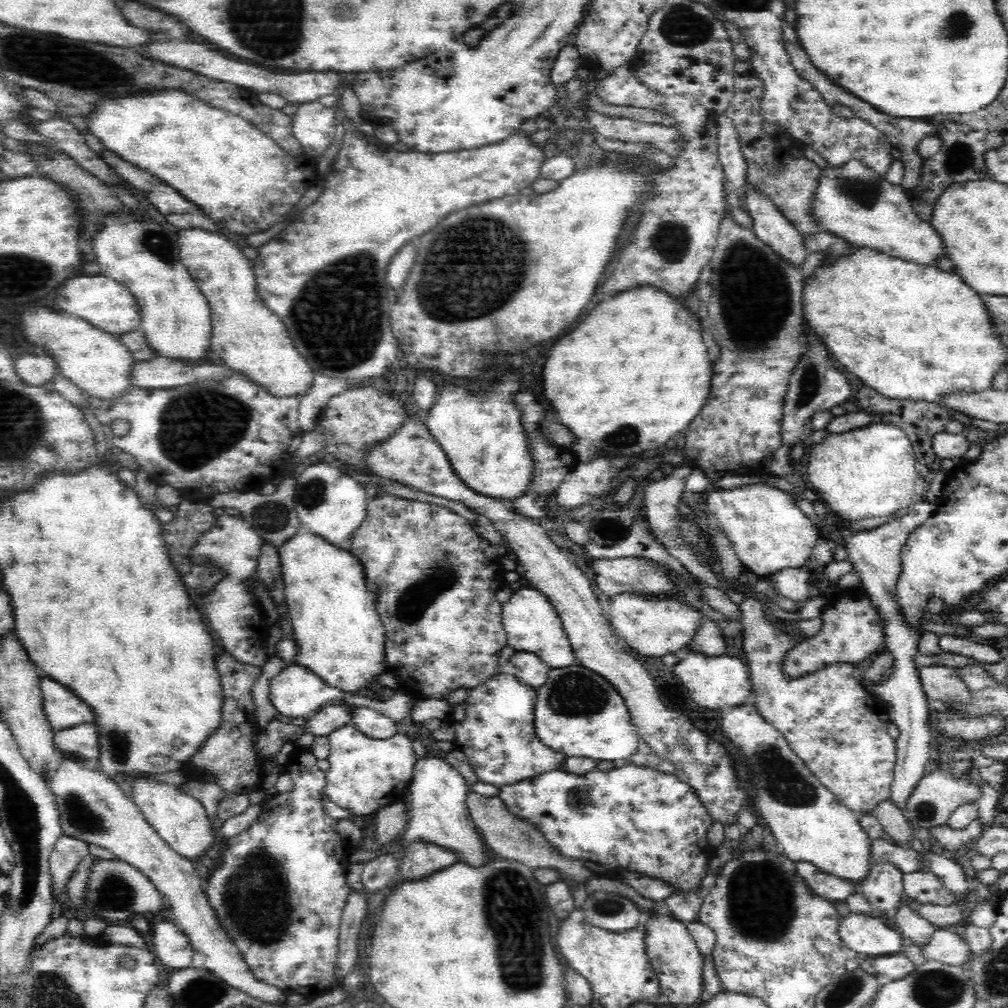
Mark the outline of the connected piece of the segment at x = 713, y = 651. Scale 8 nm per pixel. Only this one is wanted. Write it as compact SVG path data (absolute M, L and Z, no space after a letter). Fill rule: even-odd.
M706 618L702 628L696 627L691 639L687 642L686 649L682 650L682 654L686 652L702 653L703 656L717 657L724 655L726 644L724 637L720 632L720 627L710 618Z

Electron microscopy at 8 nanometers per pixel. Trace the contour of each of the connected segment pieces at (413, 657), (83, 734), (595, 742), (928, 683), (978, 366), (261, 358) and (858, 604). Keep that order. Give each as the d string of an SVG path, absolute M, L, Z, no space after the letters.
M379 493L367 502L367 515L365 521L353 534L351 553L359 560L367 581L374 581L378 586L377 612L386 629L386 662L389 663L391 671L401 678L412 680L412 688L422 690L422 694L428 696L442 696L456 688L472 688L472 686L484 685L490 681L498 672L498 652L507 646L507 636L502 624L502 603L496 600L496 592L503 585L501 558L492 553L492 545L474 531L472 525L463 516L436 504L420 502L416 500L399 497L398 494Z
M90 723L57 730L53 745L68 754L66 758L75 758L78 762L98 761L100 754L98 732L95 732L94 724Z
M574 663L564 669L550 669L546 685L536 689L535 733L549 748L567 757L586 757L599 761L628 759L638 750L640 737L631 722L618 690L602 675Z
M921 666L918 668L918 675L928 699L942 702L963 699L972 702L968 688L953 674L950 666Z
M860 247L852 249L849 253L838 255L833 261L830 261L830 264L828 261L824 261L824 264L820 264L816 268L815 274L806 283L803 283L803 320L826 342L826 346L830 348L828 352L838 365L844 366L849 372L856 374L858 378L864 380L865 384L872 386L880 394L888 396L888 398L908 398L908 400L918 398L918 400L930 400L930 402L942 404L942 396L948 392L980 392L980 390L990 389L991 378L999 370L1003 359L1006 358L1006 353L998 344L998 338L994 338L994 334L990 334L990 328L993 326L991 326L991 320L983 306L982 297L970 288L970 285L963 283L956 273L944 272L944 270L931 265L896 258L876 249Z
M182 228L178 231L178 248L183 266L196 281L196 285L209 302L213 323L213 351L222 358L226 368L241 374L251 384L257 384L269 396L278 398L298 398L304 396L312 388L314 373L308 361L295 349L288 337L286 328L278 316L271 314L255 296L254 275L250 271L250 260L242 253L230 238L218 232L202 230L202 228Z
M844 592L838 602L828 604L826 612L822 614L822 630L816 636L804 638L783 655L782 667L779 668L783 676L794 681L798 677L825 669L832 665L830 662L860 662L876 652L884 652L884 619L874 605L870 606L864 593L866 592Z

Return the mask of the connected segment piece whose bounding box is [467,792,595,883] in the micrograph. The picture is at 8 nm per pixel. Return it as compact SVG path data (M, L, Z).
M470 792L467 796L469 813L485 846L490 852L498 854L503 859L516 859L530 868L550 867L560 871L569 882L580 882L583 878L592 876L593 867L577 862L575 859L562 855L532 822L523 820L522 817L508 811L499 795L492 797L481 796L479 793Z

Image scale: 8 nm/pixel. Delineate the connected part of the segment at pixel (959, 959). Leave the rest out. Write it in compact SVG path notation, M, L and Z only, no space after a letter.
M936 928L930 940L920 949L927 961L938 960L952 966L962 966L972 958L968 943L951 928Z

